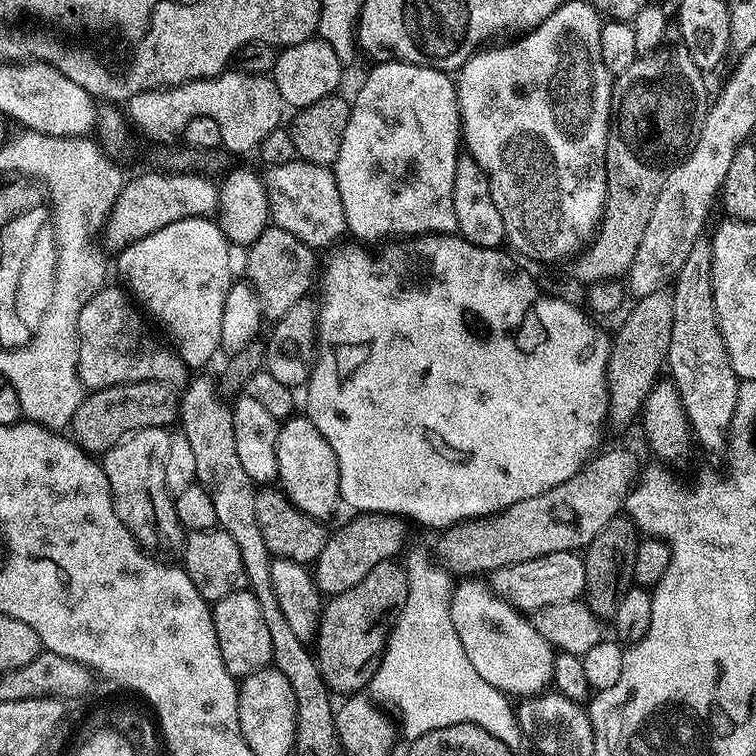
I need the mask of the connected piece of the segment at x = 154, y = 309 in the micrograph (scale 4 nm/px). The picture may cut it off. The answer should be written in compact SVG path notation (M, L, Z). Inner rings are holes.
M195 216L182 222L170 222L170 226L154 230L154 234L133 240L125 248L119 249L120 257L116 264L114 260L115 275L116 272L120 275L119 283L149 317L152 315L164 327L165 334L172 339L170 344L176 355L192 370L203 369L200 367L210 363L212 355L221 351L222 306L226 306L226 294L234 282L232 256L228 251L230 245L219 223L212 218Z

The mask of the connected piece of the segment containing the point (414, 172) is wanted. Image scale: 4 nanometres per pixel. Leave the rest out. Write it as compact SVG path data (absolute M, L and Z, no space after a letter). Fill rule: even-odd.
M380 62L368 72L364 85L356 92L356 100L351 101L350 122L346 122L346 134L342 134L342 150L334 165L338 194L342 194L342 210L346 210L346 226L353 241L363 242L372 236L372 216L388 216L388 228L400 228L400 238L415 238L429 234L452 234L456 232L454 218L454 172L456 161L462 152L462 133L460 131L460 104L456 101L456 84L453 77L438 68L427 68L421 64L402 64L399 62Z

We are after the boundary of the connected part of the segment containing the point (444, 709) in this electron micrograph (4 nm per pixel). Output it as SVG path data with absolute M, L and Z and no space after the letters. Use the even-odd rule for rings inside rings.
M424 548L407 549L408 560L406 567L410 577L406 606L398 614L388 634L388 642L384 645L380 665L376 668L372 681L368 683L367 691L377 705L389 708L396 712L400 719L398 728L408 735L409 741L417 740L422 734L430 734L430 730L442 730L442 726L455 724L477 724L482 730L490 730L494 738L506 742L513 754L519 753L522 737L520 727L516 721L514 704L505 693L500 692L486 678L481 678L478 670L466 658L466 650L462 650L462 642L458 642L458 630L454 630L454 622L450 618L450 602L454 587L453 573L449 572L431 551Z

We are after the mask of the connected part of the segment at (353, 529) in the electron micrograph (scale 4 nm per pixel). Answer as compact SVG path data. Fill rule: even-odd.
M356 514L353 517L329 535L322 554L318 554L314 562L314 579L321 597L331 598L350 590L350 586L362 582L378 562L399 557L400 547L401 552L405 547L401 517L383 514Z

